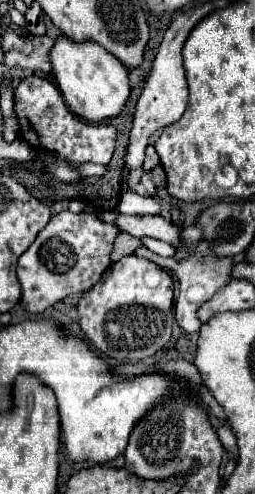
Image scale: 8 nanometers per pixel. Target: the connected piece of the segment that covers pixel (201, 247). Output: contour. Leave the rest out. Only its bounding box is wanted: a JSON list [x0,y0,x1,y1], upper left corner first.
[136,224,233,334]

